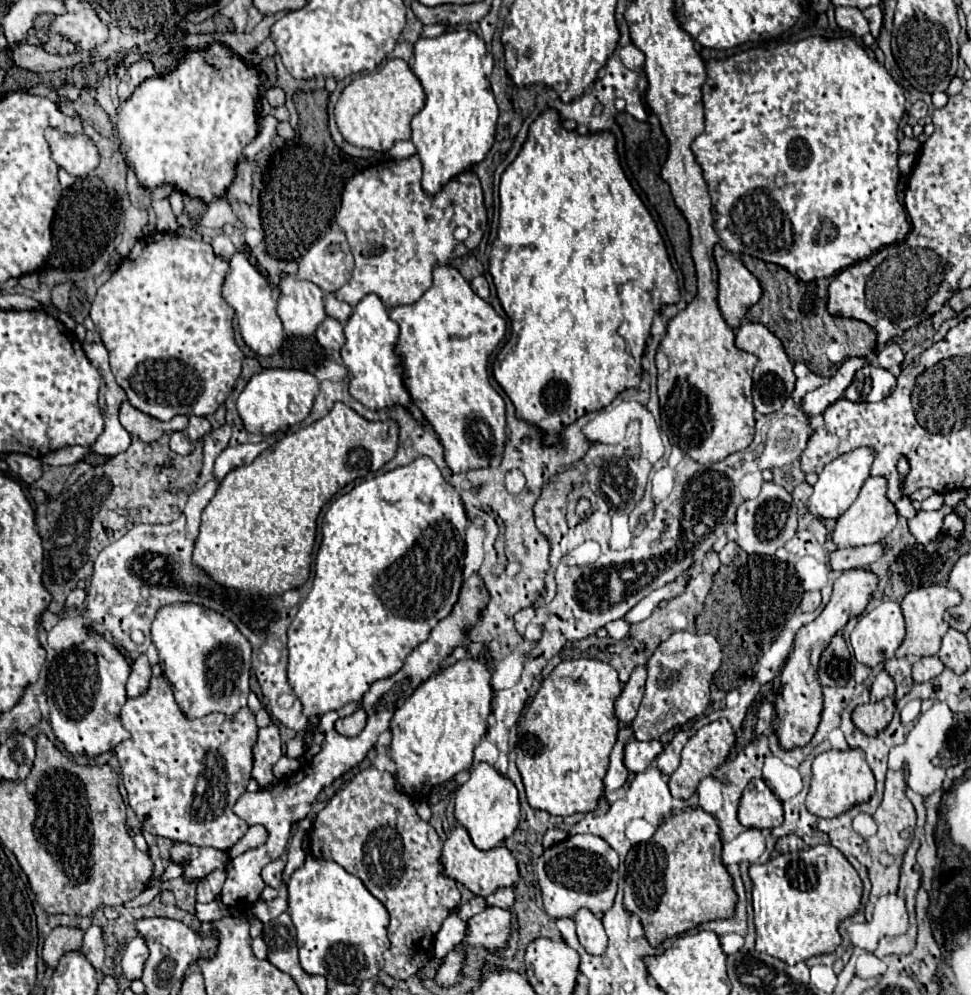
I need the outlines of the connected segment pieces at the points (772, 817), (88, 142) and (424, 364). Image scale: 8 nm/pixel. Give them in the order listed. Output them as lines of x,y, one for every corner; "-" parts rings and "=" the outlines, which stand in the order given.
762,778
748,782
738,806
738,820
746,828
774,828
782,824
782,804
=
48,128
46,140
52,150
52,160
72,176
84,178
100,162
100,154
94,140
84,132
68,134
56,128
=
436,266
434,284
414,304
396,306
390,310
390,318
400,326
396,340
396,356
400,358
404,386
410,392
412,402
420,408
428,424
438,434
444,446
444,458
452,472
464,472
472,468
486,468
496,454
496,446
506,440
506,408
502,396
490,386
488,358
494,348
504,340
506,322
494,312
494,308
478,298
464,276
454,266

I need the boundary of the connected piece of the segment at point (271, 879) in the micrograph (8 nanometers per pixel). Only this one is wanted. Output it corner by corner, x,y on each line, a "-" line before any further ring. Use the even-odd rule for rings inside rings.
278,858
278,860
272,860
268,862
266,866
261,871
261,876
272,888
280,888
280,878
282,878
282,870
284,870
284,862

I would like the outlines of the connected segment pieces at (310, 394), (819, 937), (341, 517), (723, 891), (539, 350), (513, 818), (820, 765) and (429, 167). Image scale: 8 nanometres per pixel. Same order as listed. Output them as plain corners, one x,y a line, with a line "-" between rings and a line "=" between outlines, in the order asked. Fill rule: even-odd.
268,368
248,380
246,388
238,396
238,414
248,432
270,436
284,426
300,424
308,416
316,394
318,380
314,374
296,368
=
814,846
800,850
796,854
780,854
766,864
752,864
752,906
754,906
754,926
756,926
756,950
762,950
778,960
788,964
804,962
818,954
834,952
840,944
838,924
840,920
852,916
860,908
862,898
862,880
844,854
834,846
-
824,856
824,868
818,866
818,858
=
426,456
414,460
408,466
400,466
386,474
380,474
372,480
364,480
364,482
356,484
348,494
344,494
332,502
332,506
328,508
328,512
324,514
324,520
322,520
322,544
320,544
320,550
316,556
316,576
314,576
312,590
306,596
306,600
300,604
300,610
288,630
288,650
290,650
288,682
294,688
296,696
302,700
304,714
308,718
322,716
330,710
338,710
350,702
358,702
362,698
362,694
372,686
372,682
390,678
392,674
396,674
404,666
404,660
414,650
414,646
426,642
432,628
452,612
452,606
456,604
456,598
458,598
458,592
462,586
466,524
468,524
468,518
466,518
466,510
464,510
458,490
444,480
438,466
=
700,806
666,818
656,834
636,848
630,860
632,870
626,870
624,878
624,906
640,918
646,940
652,946
684,934
702,922
734,914
736,892
720,854
722,844
716,818
=
546,110
536,122
532,122
526,144
522,146
518,158
506,168
500,180
500,226
498,226
498,236
490,252
490,274
496,286
498,300
510,318
512,334
492,364
492,376
500,384
500,388
506,392
506,396
512,400
516,418
530,422
532,426
542,430
544,446
558,444
562,440
564,428
574,424
580,416
606,408
620,392
628,388
638,388
642,380
642,356
646,350
646,342
650,338
652,320
662,306
678,304
680,300
678,280
668,260
664,240
648,208
642,204
642,200
630,186
628,178
624,176
614,144
616,144
614,136
610,132
586,134
586,136
568,132
562,128
560,116
556,114
556,110
=
482,762
470,770
468,782
456,792
456,820
468,830
470,840
480,850
490,850
500,846
506,838
514,834
520,818
518,790
516,786
490,764
=
848,748
848,750
828,750
814,758
812,762
812,784
806,798
808,812
820,816
820,818
834,818
842,814
842,810
848,810
850,806
868,802
874,794
874,774
868,768
864,760
864,752
860,748
=
448,30
438,38
418,38
414,44
414,64
412,72
422,82
426,92
424,108
412,118
412,134
416,154
422,162
424,176
422,186
426,192
436,194
440,184
446,184
454,174
478,164
484,160
488,150
494,142
496,120
498,120
498,106
494,102
490,90
490,74
492,74
492,54
488,54
484,40
472,30

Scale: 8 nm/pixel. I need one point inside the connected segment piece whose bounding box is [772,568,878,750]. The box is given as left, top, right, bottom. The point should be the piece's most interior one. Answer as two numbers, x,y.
799,700

